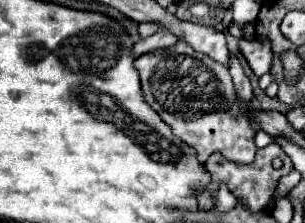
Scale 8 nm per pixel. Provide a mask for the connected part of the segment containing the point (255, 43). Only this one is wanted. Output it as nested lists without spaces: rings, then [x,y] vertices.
[[[241,40],[239,48],[247,58],[255,76],[263,76],[271,70],[271,64],[273,64],[271,44],[267,44],[265,40]]]

